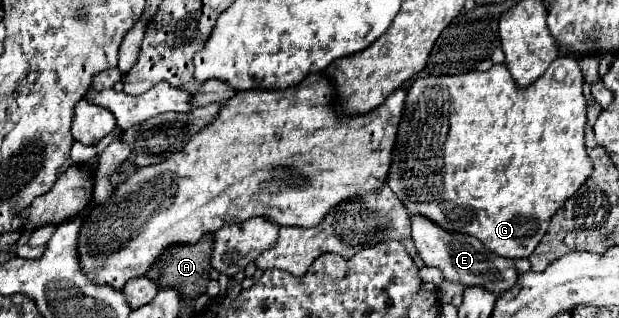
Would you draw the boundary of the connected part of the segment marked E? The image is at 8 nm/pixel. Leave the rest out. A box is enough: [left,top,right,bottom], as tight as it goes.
[411,214,519,296]

